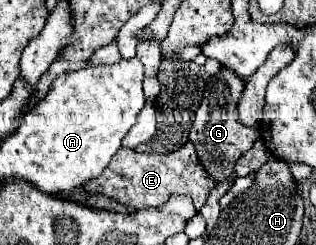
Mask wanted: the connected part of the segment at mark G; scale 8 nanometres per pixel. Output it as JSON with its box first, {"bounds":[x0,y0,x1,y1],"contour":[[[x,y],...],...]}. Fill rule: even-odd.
{"bounds":[190,69,260,183],"contour":[[[220,69],[216,75],[212,75],[206,81],[206,89],[204,89],[204,97],[202,103],[194,115],[194,123],[190,127],[190,141],[196,147],[196,155],[206,171],[208,177],[212,177],[216,183],[220,181],[234,181],[236,173],[236,161],[252,149],[254,141],[260,137],[258,129],[252,127],[244,127],[238,123],[236,119],[236,103],[240,99],[240,91],[244,89],[244,81],[240,81],[238,75],[232,75],[232,71],[228,69]]]}

